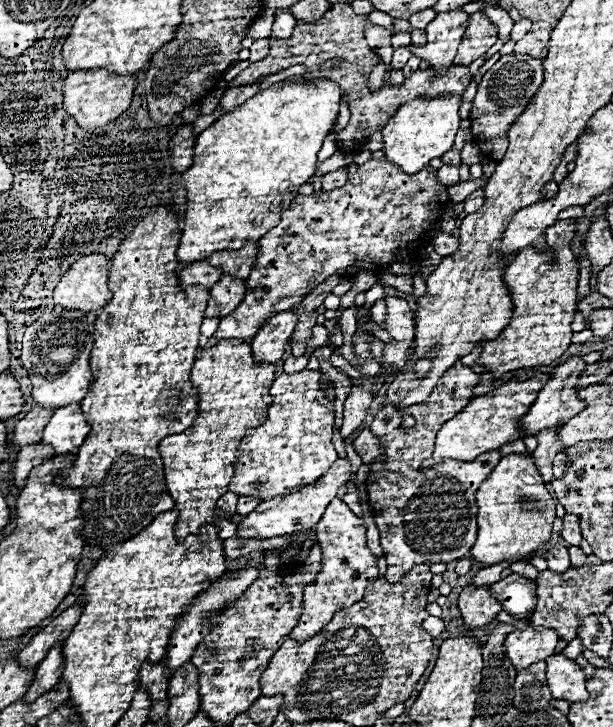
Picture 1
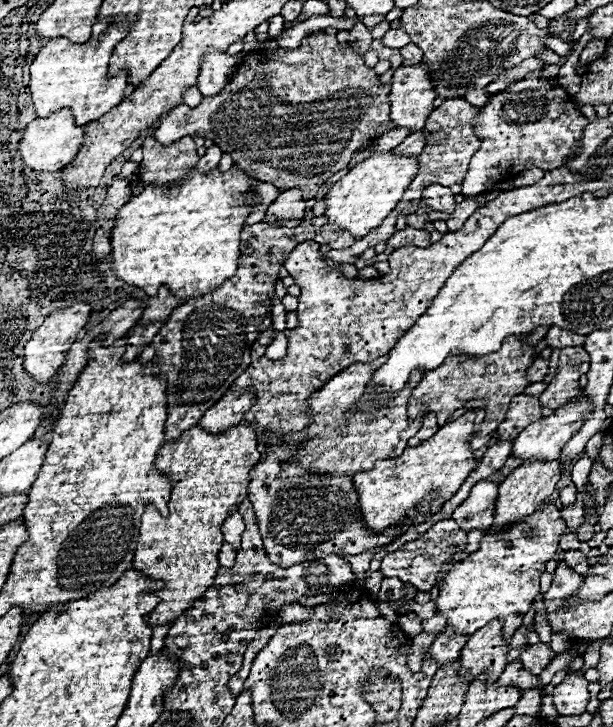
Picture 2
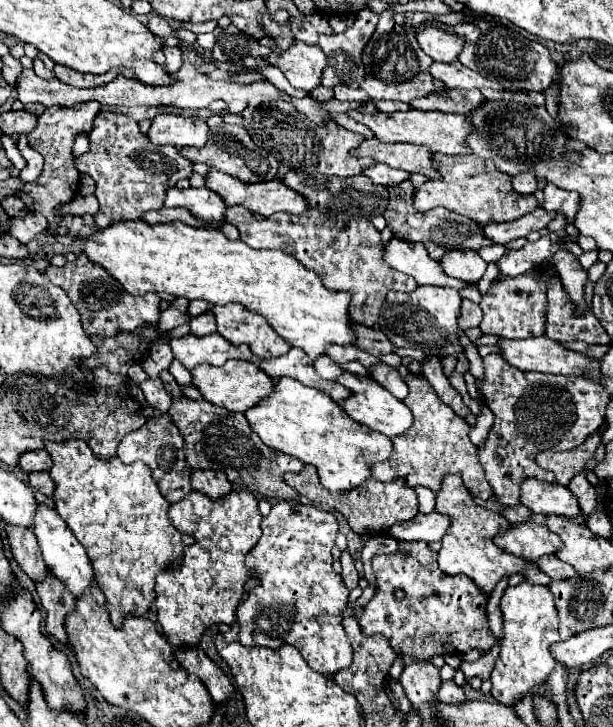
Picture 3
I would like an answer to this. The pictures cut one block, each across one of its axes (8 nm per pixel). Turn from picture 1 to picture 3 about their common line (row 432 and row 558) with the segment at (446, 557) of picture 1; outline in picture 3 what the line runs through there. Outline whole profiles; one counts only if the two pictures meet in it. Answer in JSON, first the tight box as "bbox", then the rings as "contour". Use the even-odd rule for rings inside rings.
{"bbox":[358,542,496,660],"contour":[[[400,542],[398,552],[376,556],[372,560],[372,568],[376,574],[376,594],[362,608],[362,614],[358,618],[362,634],[366,636],[384,634],[398,656],[408,654],[416,660],[430,660],[436,654],[442,654],[442,656],[466,654],[472,648],[486,654],[496,644],[496,636],[490,632],[488,618],[486,618],[488,596],[478,586],[474,586],[472,578],[466,578],[464,574],[458,574],[458,576],[442,574],[442,570],[438,570],[438,564],[436,564],[436,552],[432,552],[426,542]],[[396,590],[402,590],[406,594],[404,600],[394,598]]]}

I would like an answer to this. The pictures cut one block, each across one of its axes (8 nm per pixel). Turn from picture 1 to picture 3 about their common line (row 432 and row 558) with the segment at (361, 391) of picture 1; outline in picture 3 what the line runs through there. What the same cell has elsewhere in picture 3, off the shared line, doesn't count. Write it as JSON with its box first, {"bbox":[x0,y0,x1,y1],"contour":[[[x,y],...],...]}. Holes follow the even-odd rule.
{"bbox":[340,550,360,590],"contour":[[[348,550],[342,552],[340,562],[342,562],[342,580],[344,580],[344,584],[346,584],[348,590],[354,590],[354,588],[358,586],[358,578],[360,578],[360,576],[358,576],[358,572],[356,572],[356,568],[354,568],[354,560],[350,558]]]}

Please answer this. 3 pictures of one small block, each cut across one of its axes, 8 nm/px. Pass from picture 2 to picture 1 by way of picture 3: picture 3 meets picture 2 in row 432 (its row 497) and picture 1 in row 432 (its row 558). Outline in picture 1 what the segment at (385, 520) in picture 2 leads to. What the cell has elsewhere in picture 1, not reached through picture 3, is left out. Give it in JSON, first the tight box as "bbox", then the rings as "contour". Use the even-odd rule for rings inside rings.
{"bbox":[422,372,552,468],"contour":[[[524,372],[518,378],[502,384],[500,388],[496,388],[492,392],[474,396],[470,400],[470,404],[462,408],[462,412],[458,412],[452,420],[448,420],[438,430],[434,454],[432,454],[432,458],[424,460],[422,468],[430,468],[430,466],[434,466],[434,462],[438,462],[442,458],[454,458],[454,460],[470,462],[476,456],[480,456],[482,452],[498,450],[504,444],[510,444],[514,440],[520,440],[524,436],[524,432],[520,428],[520,420],[530,410],[530,406],[538,398],[538,392],[542,390],[542,386],[550,378],[552,378],[552,374]]]}

